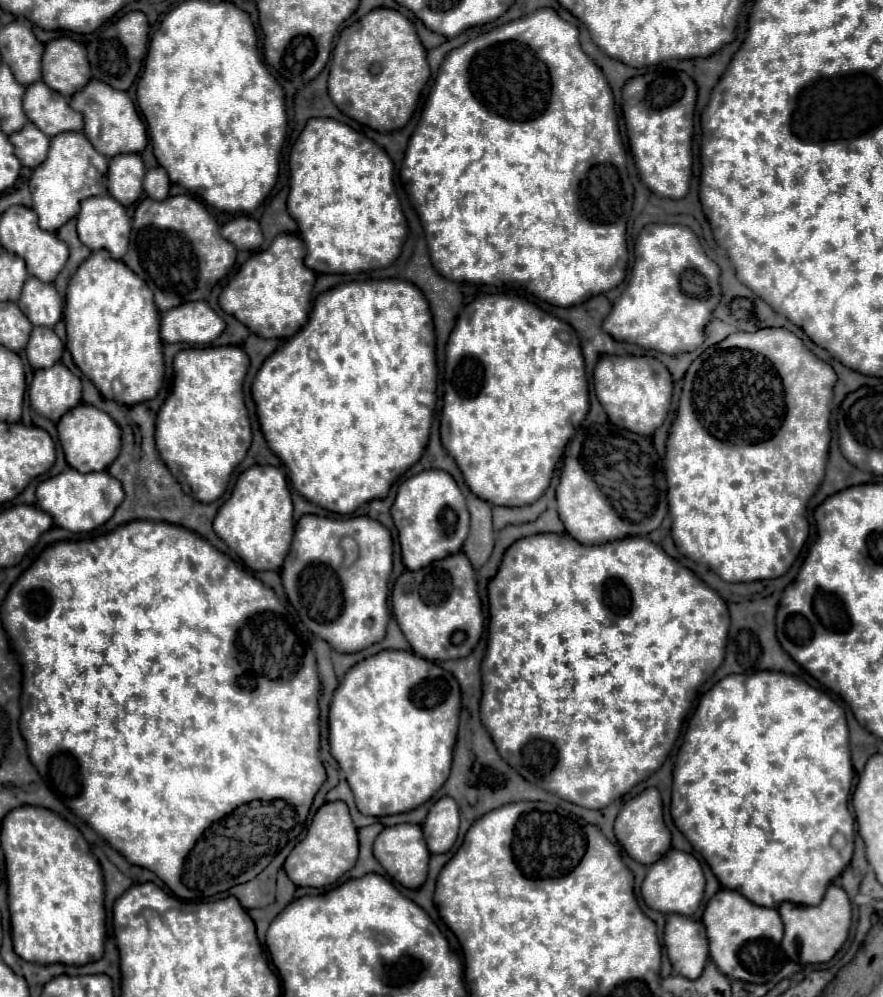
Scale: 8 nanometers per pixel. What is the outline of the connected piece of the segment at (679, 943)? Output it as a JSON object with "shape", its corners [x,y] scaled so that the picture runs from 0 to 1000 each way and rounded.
{"shape":[[[757,918],[752,948],[761,970],[777,982],[790,982],[802,962],[800,932],[793,924],[772,918]]]}

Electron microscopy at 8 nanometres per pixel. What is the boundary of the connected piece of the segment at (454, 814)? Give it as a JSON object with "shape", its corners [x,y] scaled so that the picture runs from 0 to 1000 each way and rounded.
{"shape":[[[512,799],[496,801],[487,809],[485,819],[478,825],[487,856],[510,854],[510,850],[516,846],[519,829],[521,829],[521,815],[516,803]]]}

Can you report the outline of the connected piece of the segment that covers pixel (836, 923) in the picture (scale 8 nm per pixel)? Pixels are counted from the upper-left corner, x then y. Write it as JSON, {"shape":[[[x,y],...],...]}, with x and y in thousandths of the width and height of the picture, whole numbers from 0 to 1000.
{"shape":[[[947,886],[938,890],[929,908],[913,910],[913,908],[901,908],[901,906],[886,906],[881,914],[890,932],[888,942],[886,942],[886,954],[890,956],[895,964],[901,964],[901,966],[940,964],[947,958],[947,954],[956,948],[963,926],[965,926],[965,910],[963,910],[960,898]]]}

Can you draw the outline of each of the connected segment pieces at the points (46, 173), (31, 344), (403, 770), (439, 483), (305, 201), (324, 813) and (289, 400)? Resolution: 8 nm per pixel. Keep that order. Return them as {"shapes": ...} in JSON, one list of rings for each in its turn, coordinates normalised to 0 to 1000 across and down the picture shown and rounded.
{"shapes":[[[[68,133],[57,139],[54,157],[34,178],[34,192],[39,202],[39,212],[45,220],[45,228],[63,234],[79,218],[86,218],[91,202],[106,196],[120,194],[120,170],[122,159],[111,153],[95,133]]],[[[52,328],[36,330],[34,342],[29,346],[29,356],[32,356],[32,364],[39,370],[52,370],[61,366],[70,358],[70,352],[72,352],[72,346],[59,330],[52,330]]],[[[430,653],[403,665],[378,693],[374,705],[374,753],[401,795],[410,817],[435,819],[482,805],[507,781],[521,719],[521,691],[512,675],[467,653]]],[[[498,470],[478,472],[460,480],[444,507],[444,519],[451,531],[451,543],[455,549],[455,563],[464,573],[473,573],[489,563],[519,555],[530,537],[530,511],[528,503],[510,474]]],[[[351,119],[328,151],[326,214],[335,220],[347,246],[347,268],[358,274],[405,274],[444,266],[460,242],[462,224],[444,182],[446,165],[437,151],[392,123],[378,119]]],[[[390,803],[367,805],[347,836],[347,840],[331,852],[322,866],[324,878],[340,890],[367,890],[381,886],[392,874],[403,868],[405,862],[405,836],[396,821]]],[[[438,279],[417,282],[417,284],[399,282],[399,284],[383,286],[369,294],[365,294],[356,304],[349,324],[299,362],[299,366],[294,368],[294,372],[285,384],[285,398],[292,406],[294,428],[297,428],[301,442],[304,442],[304,448],[326,468],[331,488],[349,503],[353,503],[376,515],[392,517],[392,515],[401,515],[410,505],[417,505],[421,501],[435,501],[439,496],[444,484],[478,458],[478,452],[482,450],[482,444],[487,438],[489,414],[494,408],[494,396],[492,396],[494,388],[494,333],[485,302],[480,300],[478,292],[468,284]]]]}

